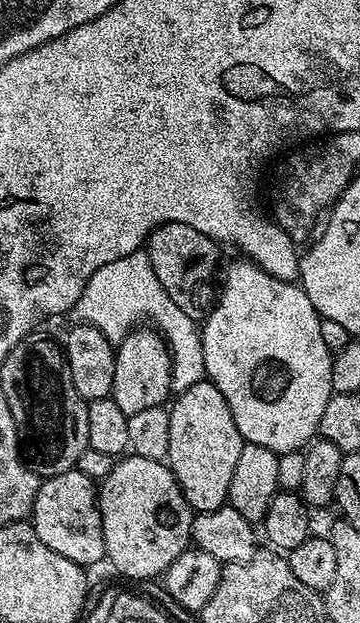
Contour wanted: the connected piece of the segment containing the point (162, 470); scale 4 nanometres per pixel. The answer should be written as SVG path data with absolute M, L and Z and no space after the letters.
M132 453L118 458L111 473L100 480L97 503L101 507L103 521L103 545L105 559L125 579L153 579L164 576L165 570L179 557L190 550L193 538L194 510L185 500L177 478L162 461L151 461Z

